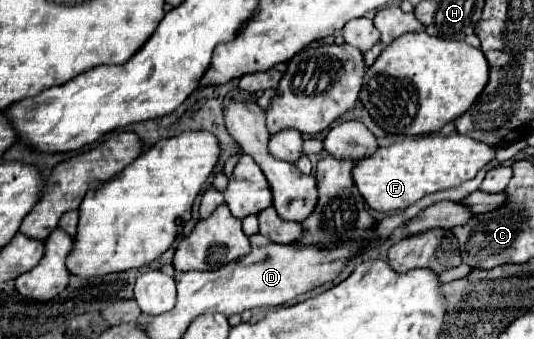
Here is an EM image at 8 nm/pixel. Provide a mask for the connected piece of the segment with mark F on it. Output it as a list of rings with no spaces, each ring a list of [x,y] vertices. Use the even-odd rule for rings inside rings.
[[[460,134],[405,136],[390,146],[376,150],[372,158],[364,158],[364,162],[356,162],[352,170],[352,178],[362,198],[372,210],[394,212],[394,210],[406,210],[410,204],[418,202],[426,194],[434,194],[438,190],[460,186],[462,182],[472,180],[476,172],[484,164],[488,164],[494,156],[496,156],[496,148]]]

